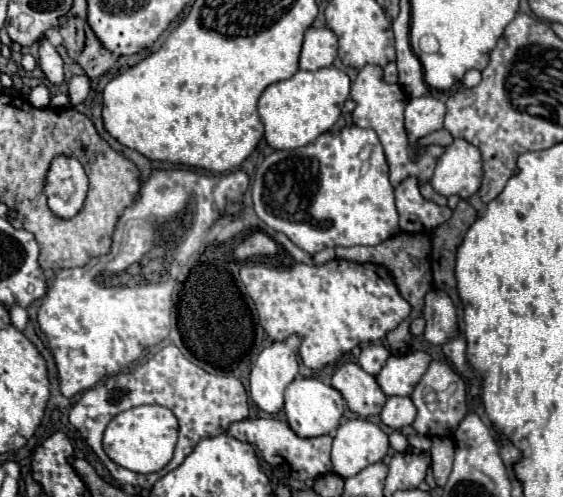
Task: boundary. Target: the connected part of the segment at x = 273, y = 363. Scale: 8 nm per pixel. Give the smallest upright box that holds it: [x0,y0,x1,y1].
[250,337,298,413]

